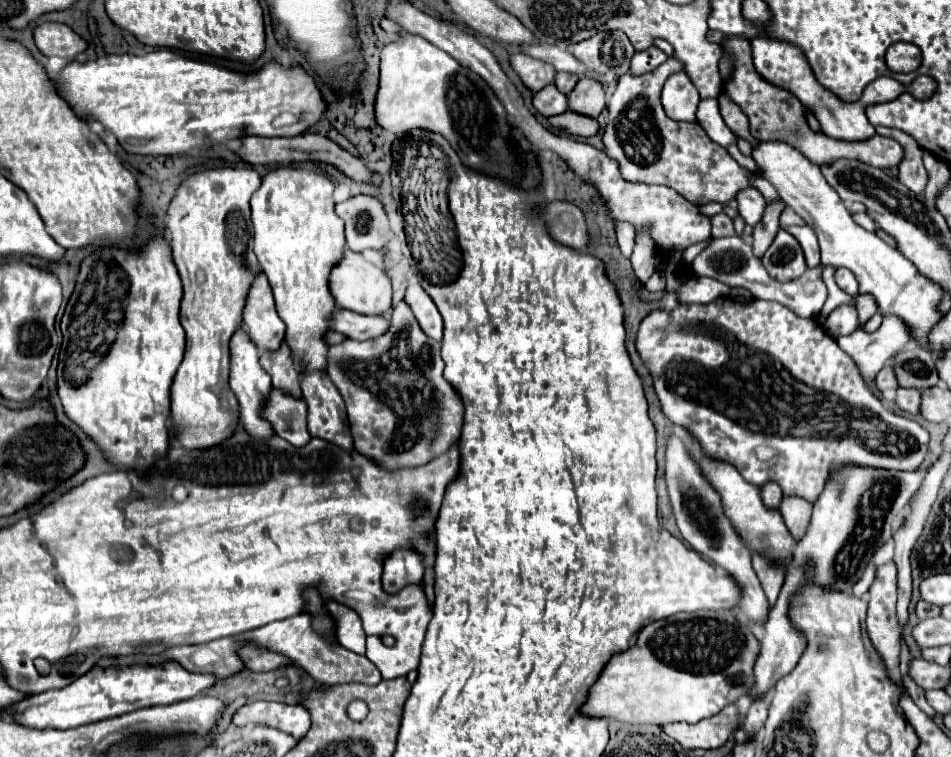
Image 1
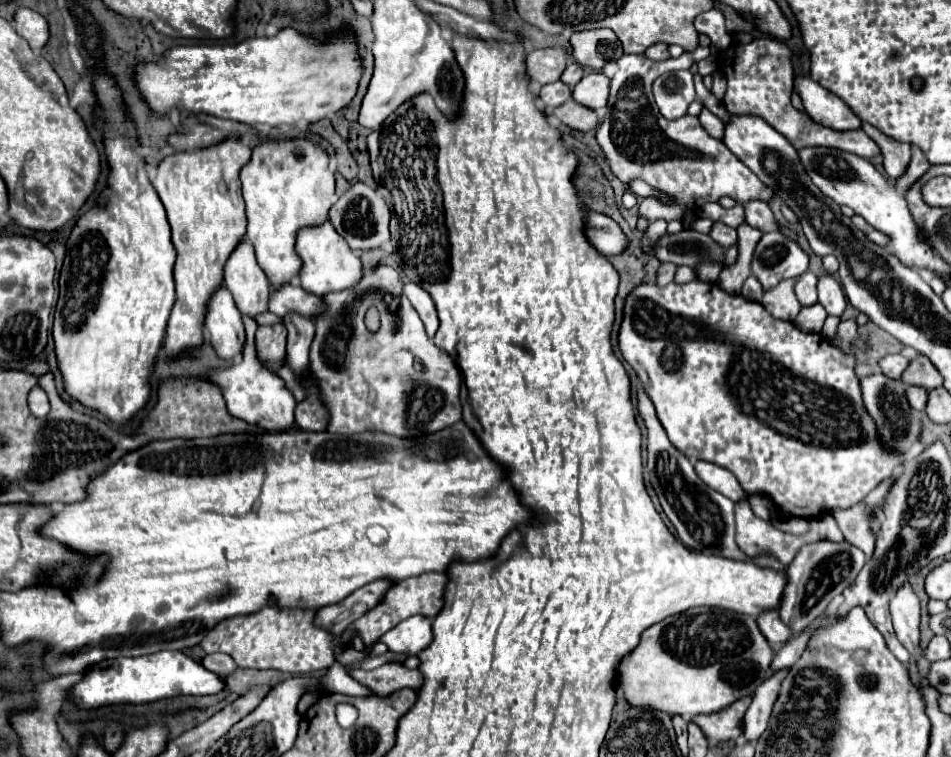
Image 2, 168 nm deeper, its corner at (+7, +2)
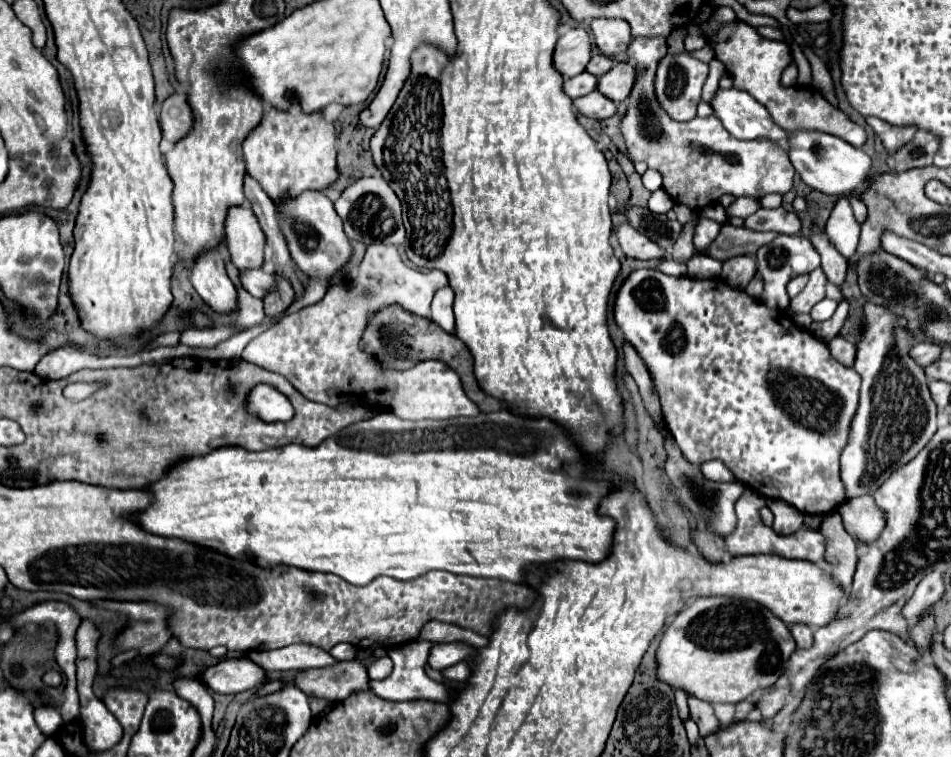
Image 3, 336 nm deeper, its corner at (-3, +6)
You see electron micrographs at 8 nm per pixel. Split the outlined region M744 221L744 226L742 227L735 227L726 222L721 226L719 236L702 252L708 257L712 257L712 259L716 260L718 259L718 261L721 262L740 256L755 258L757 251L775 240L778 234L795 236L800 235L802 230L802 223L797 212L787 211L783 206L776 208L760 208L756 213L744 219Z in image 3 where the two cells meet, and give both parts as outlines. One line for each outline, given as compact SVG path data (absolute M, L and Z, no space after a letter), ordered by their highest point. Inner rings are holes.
M783 206L760 208L744 221L746 229L757 232L775 232L795 236L800 235L802 230L802 223L797 212L787 211Z
M726 222L721 226L719 236L706 250L702 251L712 259L725 262L734 257L755 258L757 251L777 238L775 232L757 232L744 226L735 227Z

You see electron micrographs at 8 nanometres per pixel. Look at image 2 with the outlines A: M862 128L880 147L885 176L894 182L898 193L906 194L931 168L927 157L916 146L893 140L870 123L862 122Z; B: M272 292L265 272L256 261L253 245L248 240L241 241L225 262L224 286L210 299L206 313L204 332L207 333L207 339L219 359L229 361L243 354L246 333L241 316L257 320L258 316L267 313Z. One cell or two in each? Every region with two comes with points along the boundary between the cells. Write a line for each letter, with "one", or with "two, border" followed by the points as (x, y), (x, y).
A: two, border (912, 146), (910, 160), (906, 169), (900, 177), (893, 181)
B: two, border (224, 286), (234, 300), (236, 308), (242, 314)

